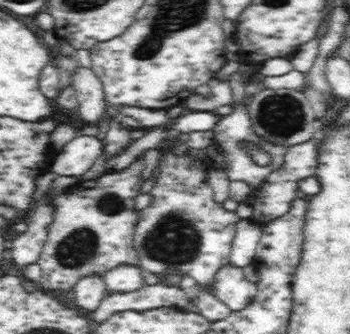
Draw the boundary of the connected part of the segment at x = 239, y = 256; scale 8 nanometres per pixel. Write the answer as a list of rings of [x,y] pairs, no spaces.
[[[249,218],[238,220],[229,260],[233,266],[244,267],[253,262],[262,235],[262,227]]]

